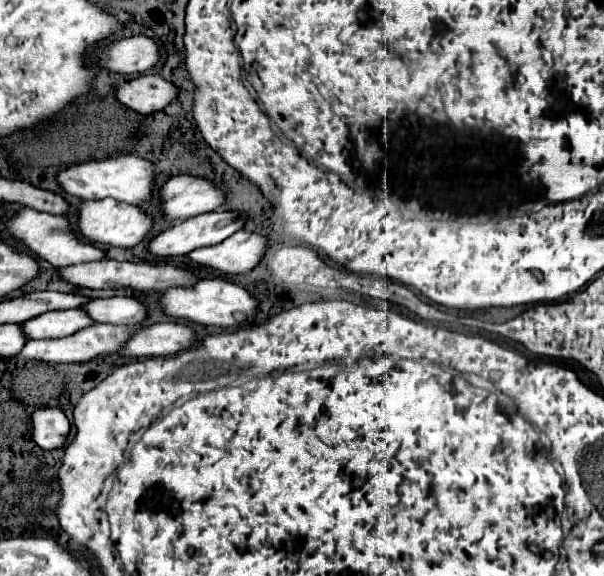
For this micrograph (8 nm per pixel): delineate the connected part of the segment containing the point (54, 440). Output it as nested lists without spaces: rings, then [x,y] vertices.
[[[41,407],[35,409],[31,415],[33,421],[33,435],[31,439],[43,447],[43,449],[57,449],[63,447],[67,435],[69,435],[69,419],[61,409],[51,409],[51,407]]]

